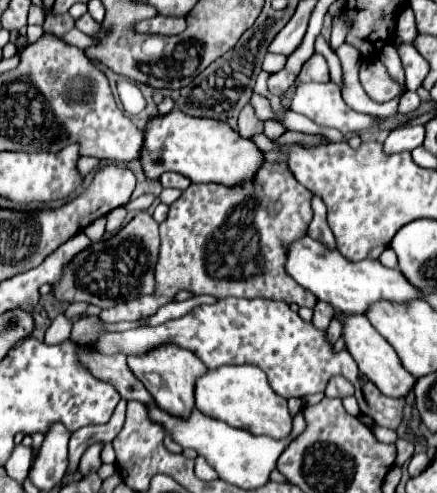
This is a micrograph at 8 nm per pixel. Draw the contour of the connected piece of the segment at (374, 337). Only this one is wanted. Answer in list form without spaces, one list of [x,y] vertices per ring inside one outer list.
[[[337,313],[335,317],[339,317],[343,321],[343,335],[345,335],[345,345],[347,345],[347,351],[353,355],[353,359],[357,361],[359,369],[363,375],[367,375],[383,395],[387,397],[395,397],[395,399],[403,399],[407,397],[417,379],[407,373],[407,369],[399,363],[399,355],[395,355],[395,349],[383,339],[377,335],[375,327],[371,327],[371,323],[367,323],[367,319],[363,319],[363,315],[345,315],[345,313]]]

